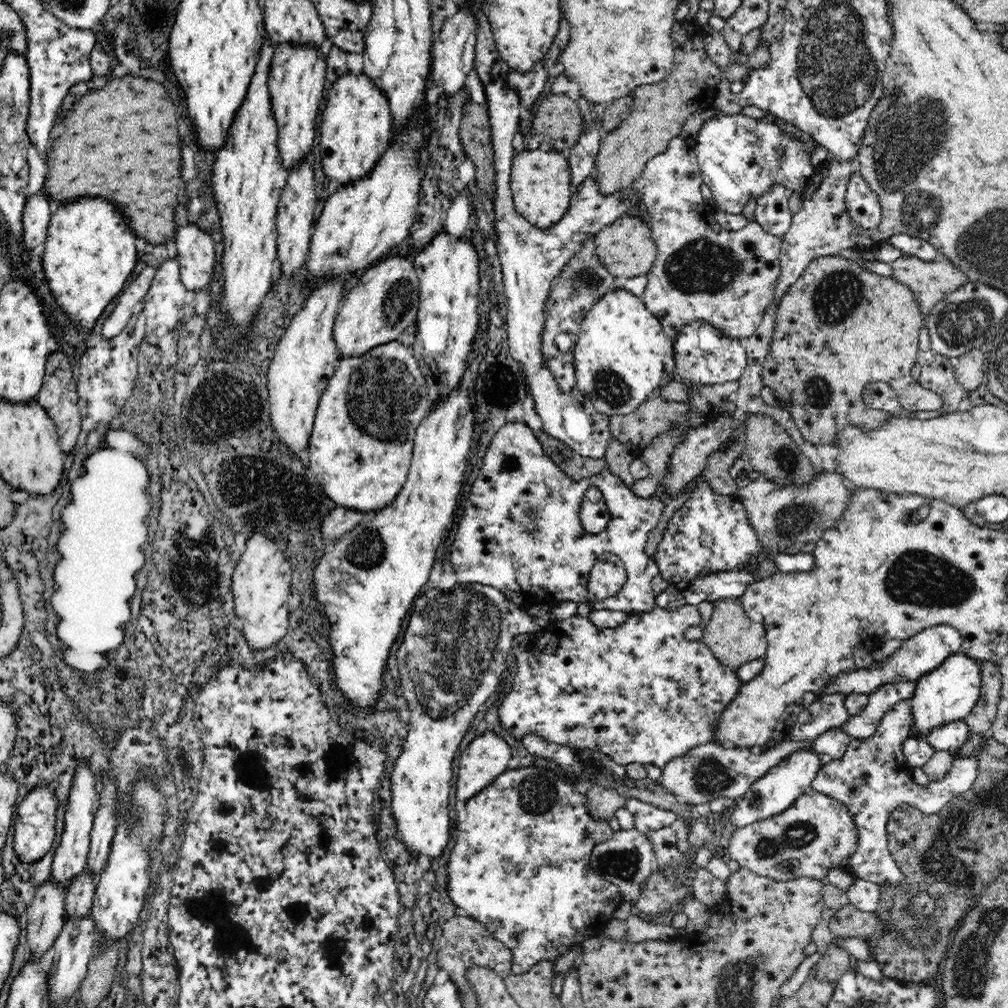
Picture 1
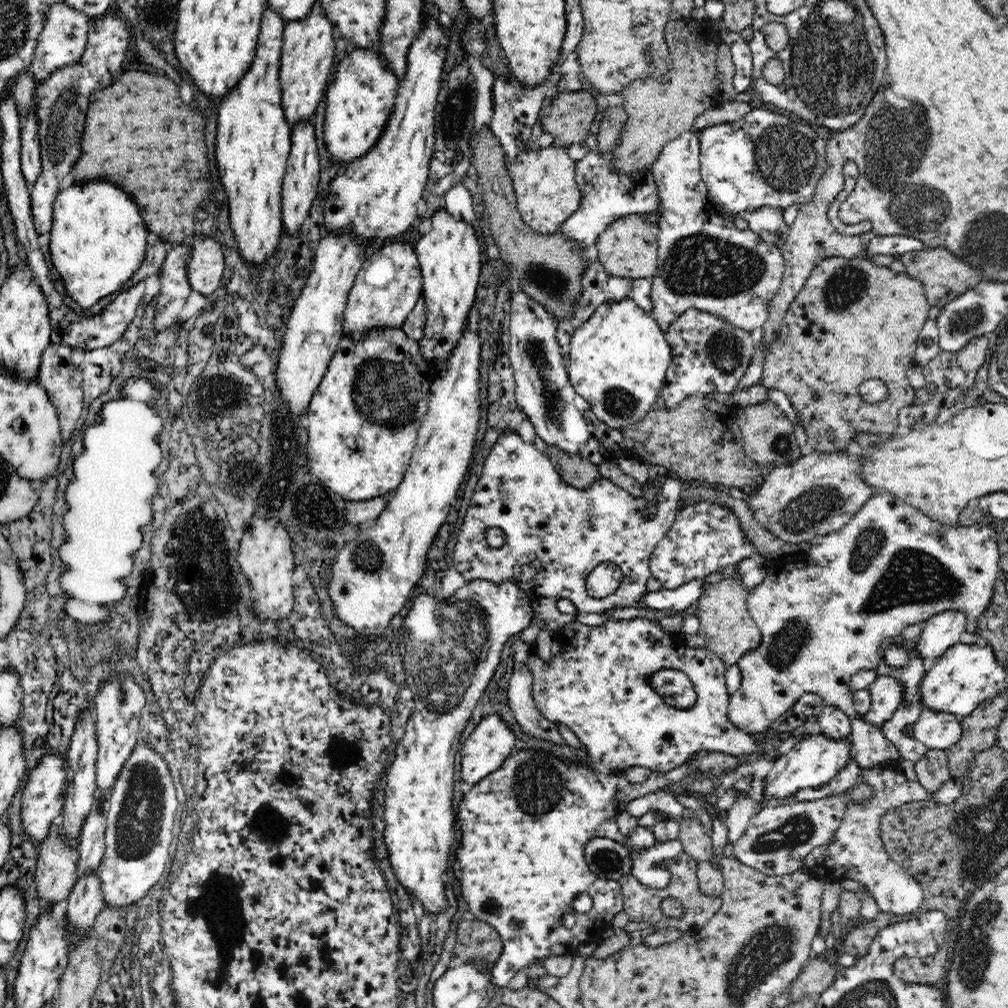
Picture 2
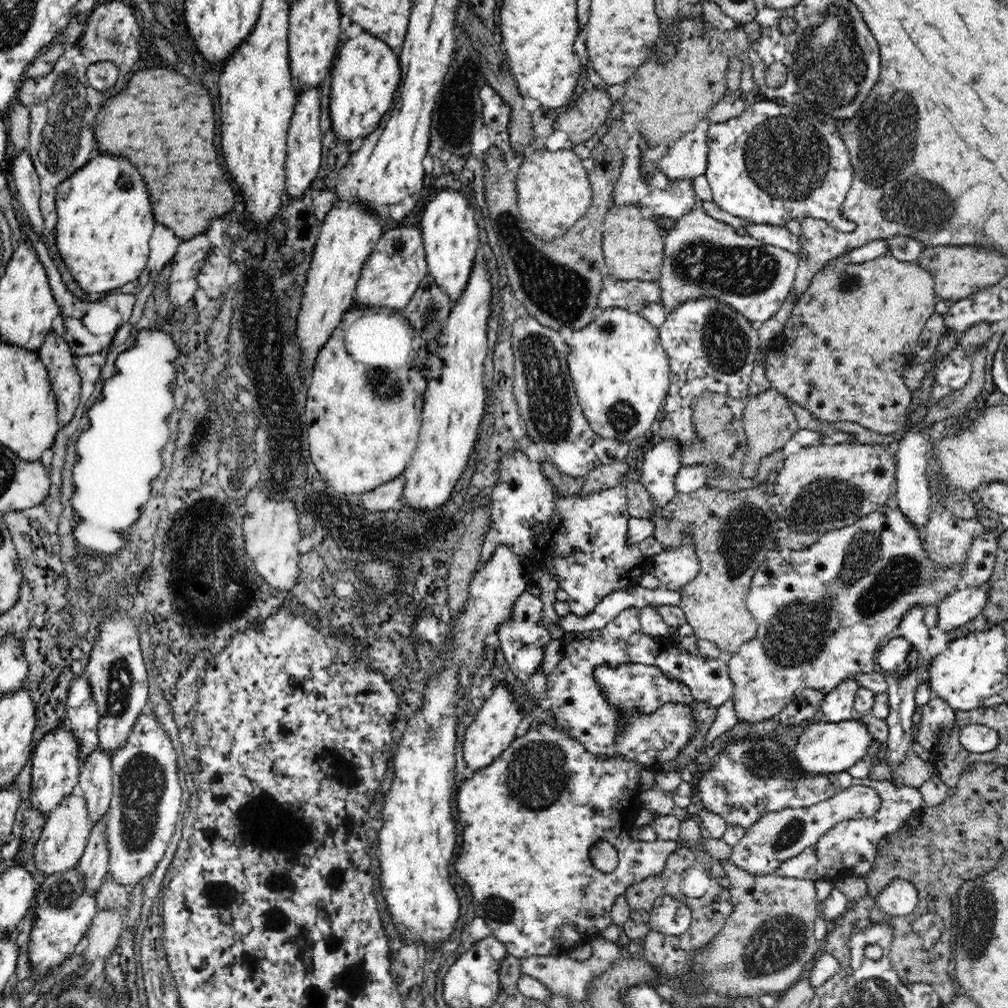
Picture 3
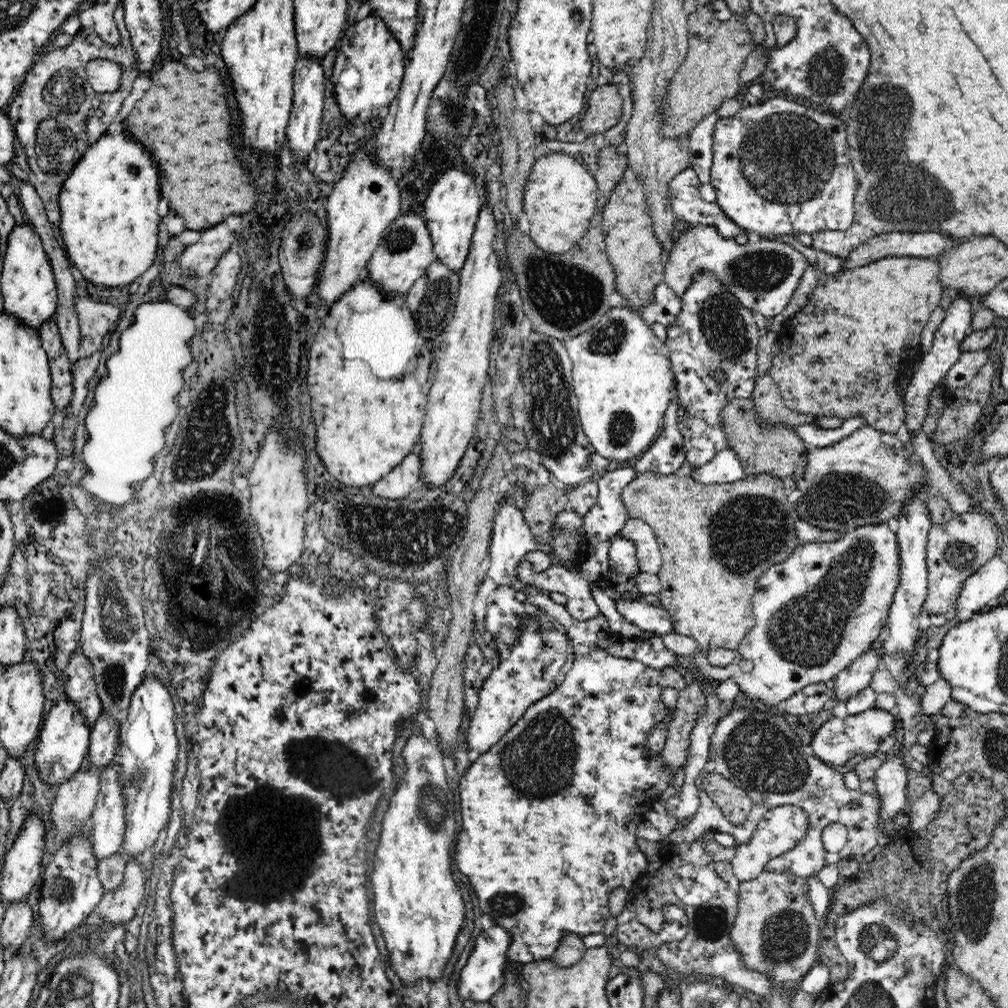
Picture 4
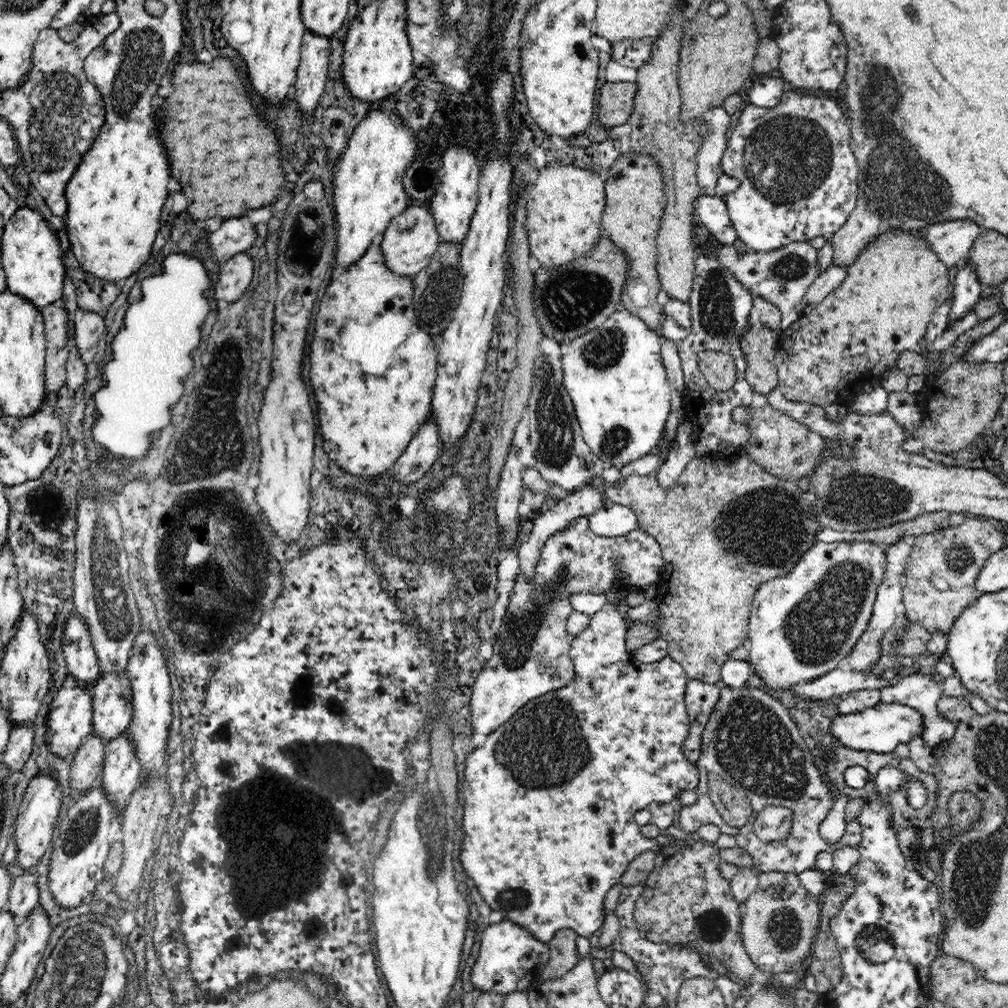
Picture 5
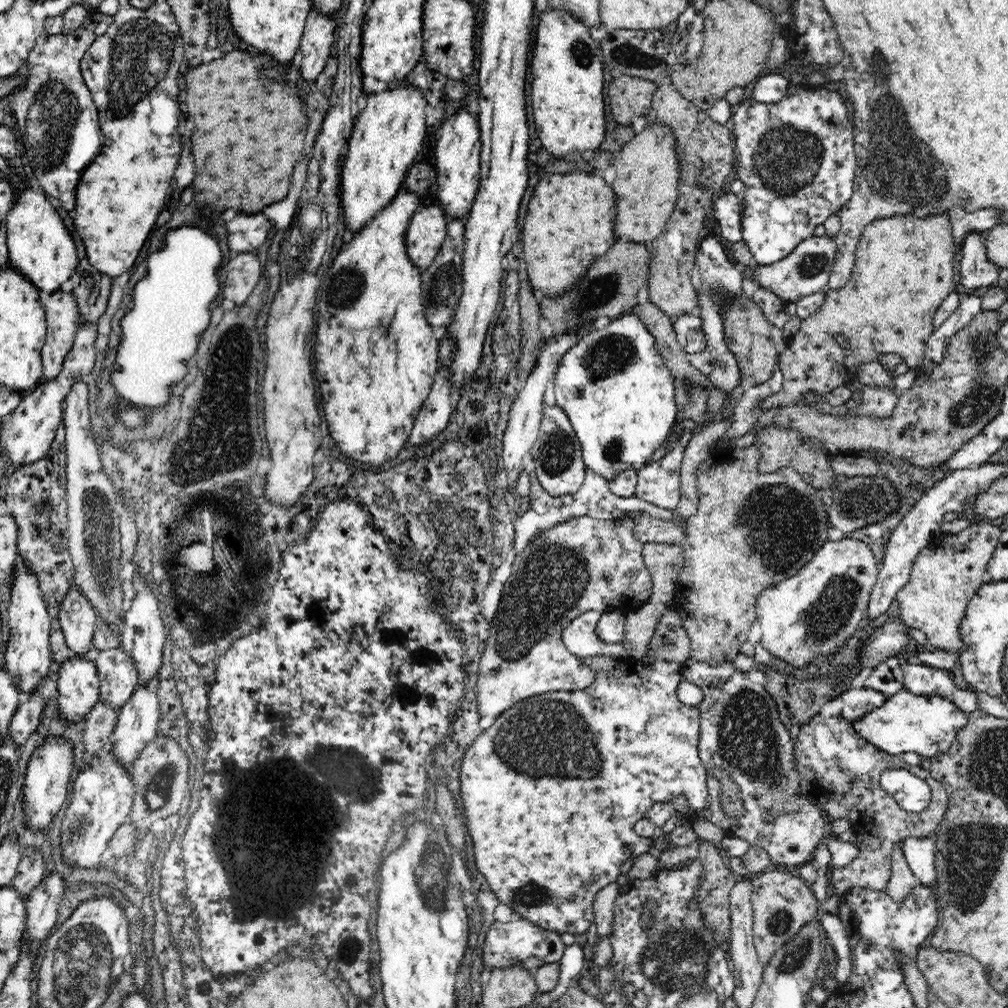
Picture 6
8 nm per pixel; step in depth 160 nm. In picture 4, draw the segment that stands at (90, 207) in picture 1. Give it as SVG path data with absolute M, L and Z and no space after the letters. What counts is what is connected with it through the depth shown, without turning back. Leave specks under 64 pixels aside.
M120 130L120 134L100 136L100 140L87 149L83 159L71 170L60 190L60 234L70 263L76 264L72 267L80 268L84 278L98 285L124 286L144 274L152 266L156 256L160 226L158 172L148 152L144 152L144 148L140 148L140 144L132 140L132 136L124 136L124 130Z

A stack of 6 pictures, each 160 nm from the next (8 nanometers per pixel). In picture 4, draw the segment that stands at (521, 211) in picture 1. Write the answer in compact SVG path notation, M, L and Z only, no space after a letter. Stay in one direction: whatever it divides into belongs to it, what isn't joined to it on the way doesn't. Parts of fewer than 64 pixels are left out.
M551 152L549 155L537 158L532 164L532 170L525 185L523 195L523 211L526 213L529 222L529 237L544 252L550 254L562 254L568 252L588 230L588 223L596 214L596 200L598 199L598 183L594 175L588 171L588 166L580 164L576 158L568 154Z

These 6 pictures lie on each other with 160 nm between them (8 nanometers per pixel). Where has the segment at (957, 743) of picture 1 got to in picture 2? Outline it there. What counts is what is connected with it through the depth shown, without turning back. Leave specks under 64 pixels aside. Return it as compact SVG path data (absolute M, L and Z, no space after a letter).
M924 707L914 723L912 736L929 749L944 750L959 742L962 729L958 716Z

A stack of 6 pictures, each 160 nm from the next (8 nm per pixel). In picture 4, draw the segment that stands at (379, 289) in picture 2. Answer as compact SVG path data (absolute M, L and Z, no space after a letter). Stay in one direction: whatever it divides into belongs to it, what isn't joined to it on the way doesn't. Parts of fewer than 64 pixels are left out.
M408 213L400 215L394 222L391 222L385 229L376 247L372 258L366 265L366 272L370 281L380 287L385 296L407 296L409 288L418 280L427 268L436 260L432 250L432 237L425 221L425 218Z

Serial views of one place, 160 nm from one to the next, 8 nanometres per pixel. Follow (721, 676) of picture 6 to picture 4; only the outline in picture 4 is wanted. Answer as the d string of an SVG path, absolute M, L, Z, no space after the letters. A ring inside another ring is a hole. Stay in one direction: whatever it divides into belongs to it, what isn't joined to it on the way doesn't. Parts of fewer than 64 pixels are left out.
M731 704L725 708L724 715L715 724L710 737L710 756L706 767L695 778L695 785L700 800L694 818L689 824L678 829L682 842L698 841L706 830L731 834L739 844L751 839L753 829L760 822L763 814L780 805L792 805L803 808L808 813L810 828L804 840L800 841L790 852L770 859L764 871L788 872L807 879L816 876L824 866L837 864L846 857L862 858L878 844L883 835L882 800L878 793L868 794L859 788L850 790L844 786L845 775L826 766L814 756L811 748L805 748L802 740L786 722L784 715L776 715L766 710L744 708ZM708 773L717 773L742 787L752 799L752 810L744 824L735 825L725 818L721 808L703 788L703 778ZM858 800L859 807L852 807L849 801ZM833 822L846 825L848 836L844 848L837 853L828 852L822 842L824 828Z

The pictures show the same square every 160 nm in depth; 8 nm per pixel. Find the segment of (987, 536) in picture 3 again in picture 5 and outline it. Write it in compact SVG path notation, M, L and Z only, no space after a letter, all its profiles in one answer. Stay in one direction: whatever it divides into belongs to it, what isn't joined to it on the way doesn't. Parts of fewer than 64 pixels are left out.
M816 541L812 544L812 548L808 550L802 559L796 564L796 567L792 568L792 572L788 572L786 576L778 576L778 578L772 578L768 582L761 584L755 596L751 600L751 610L749 616L749 632L748 639L750 640L751 649L748 651L749 659L746 660L750 663L750 669L752 672L759 674L759 677L768 686L771 686L774 690L786 690L791 686L798 685L798 682L802 680L815 679L825 674L828 674L831 670L834 670L838 666L838 662L842 658L848 656L849 652L856 645L858 639L868 628L870 624L869 620L872 616L872 609L876 600L877 588L880 586L884 574L886 574L886 550L883 545L870 542L832 542L826 543L823 541Z

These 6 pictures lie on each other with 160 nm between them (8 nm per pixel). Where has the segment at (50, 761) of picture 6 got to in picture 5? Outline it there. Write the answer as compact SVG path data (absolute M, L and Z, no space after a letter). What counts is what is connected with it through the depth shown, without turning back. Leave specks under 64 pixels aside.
M52 773L37 774L29 780L21 798L15 822L15 841L18 848L16 859L23 868L29 869L38 864L44 852L48 850L52 834L54 834L56 818L62 806L62 798L64 798L62 787Z

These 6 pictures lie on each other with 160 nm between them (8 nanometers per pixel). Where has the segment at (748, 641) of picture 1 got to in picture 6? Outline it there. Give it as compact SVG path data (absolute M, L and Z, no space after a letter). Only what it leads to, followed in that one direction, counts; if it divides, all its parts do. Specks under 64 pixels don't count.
M750 445L748 447L730 448L730 449L720 449L719 451L712 450L709 453L709 458L700 463L699 468L696 470L696 486L699 495L698 511L693 514L691 518L684 519L682 517L683 523L686 525L682 528L680 525L672 523L672 520L658 519L652 517L650 514L644 513L638 516L636 519L631 521L634 524L634 536L636 539L640 540L642 543L653 542L656 548L660 546L668 546L674 543L678 543L682 547L684 554L685 564L680 572L680 576L676 578L675 590L676 594L674 598L668 603L672 609L677 607L683 614L682 624L683 628L686 630L688 637L690 639L690 657L700 660L708 661L708 663L723 663L724 661L732 661L739 652L740 645L748 639L748 633L752 628L752 622L756 620L756 600L758 596L770 588L773 584L780 582L781 580L792 578L800 568L804 567L804 564L810 562L810 560L816 555L816 552L822 548L825 542L828 542L828 530L832 527L829 521L829 515L827 514L826 506L823 502L817 490L812 487L812 485L803 481L801 474L792 467L782 467L776 470L776 472L763 473L758 470L759 458L761 457L760 451L754 446Z

